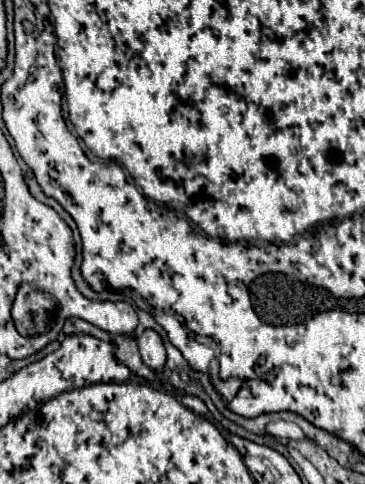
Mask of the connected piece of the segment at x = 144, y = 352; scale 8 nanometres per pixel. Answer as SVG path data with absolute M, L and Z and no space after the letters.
M146 329L140 337L138 337L138 347L140 347L140 355L142 361L156 373L164 371L166 365L166 349L164 343L160 339L160 335L152 329Z

